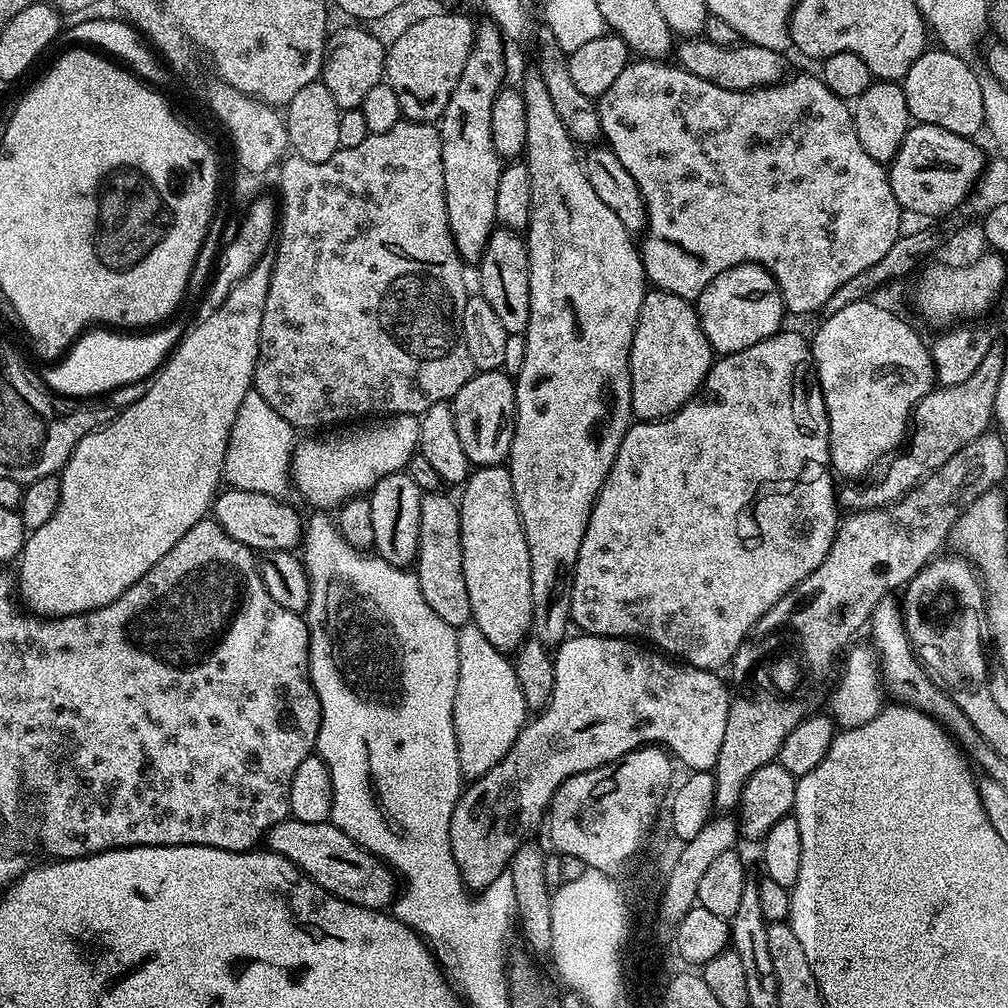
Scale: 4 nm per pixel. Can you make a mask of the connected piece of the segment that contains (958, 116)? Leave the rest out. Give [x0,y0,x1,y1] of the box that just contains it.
[902,51,985,137]

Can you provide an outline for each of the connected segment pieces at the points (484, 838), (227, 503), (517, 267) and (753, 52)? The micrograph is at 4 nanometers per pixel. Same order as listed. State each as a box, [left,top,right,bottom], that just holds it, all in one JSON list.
[[450,634,730,886],[210,486,306,553],[478,227,530,334],[674,38,786,92]]

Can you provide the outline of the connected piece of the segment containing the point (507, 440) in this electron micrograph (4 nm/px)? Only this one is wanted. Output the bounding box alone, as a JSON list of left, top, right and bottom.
[450,370,516,465]

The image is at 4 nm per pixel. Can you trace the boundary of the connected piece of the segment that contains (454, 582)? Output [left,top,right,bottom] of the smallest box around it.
[414,490,472,629]

